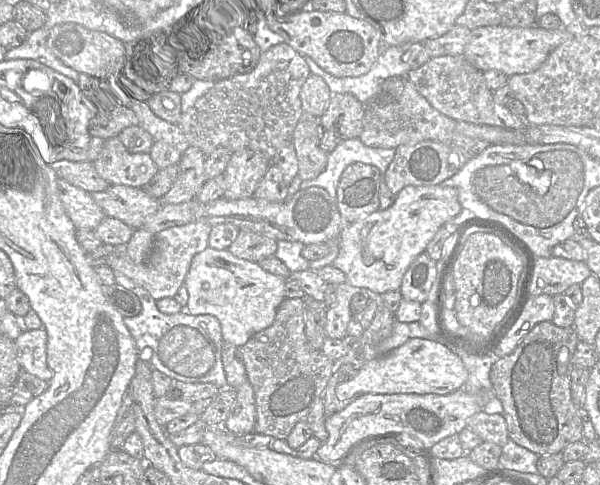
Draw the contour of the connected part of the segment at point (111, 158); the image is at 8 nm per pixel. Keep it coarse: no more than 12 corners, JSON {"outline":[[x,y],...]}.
{"outline":[[118,135],[95,160],[110,185],[144,186],[159,170]]}

